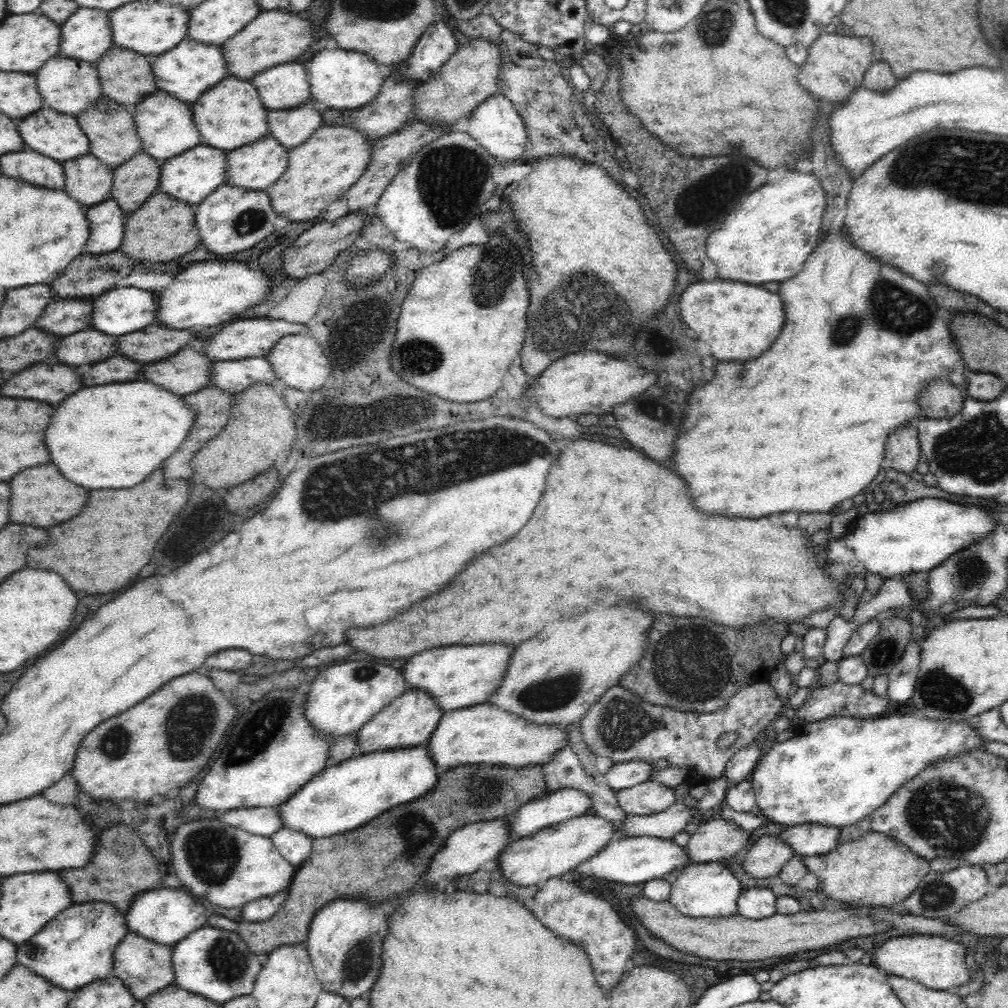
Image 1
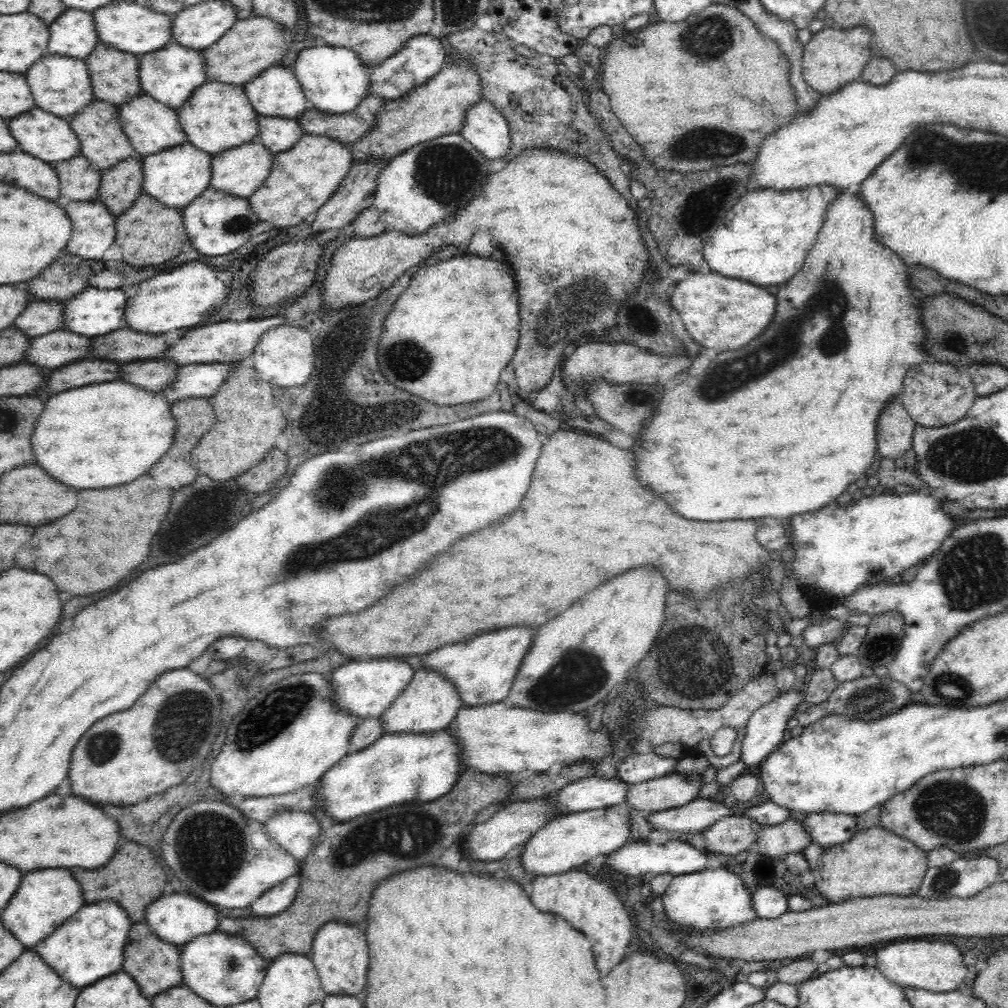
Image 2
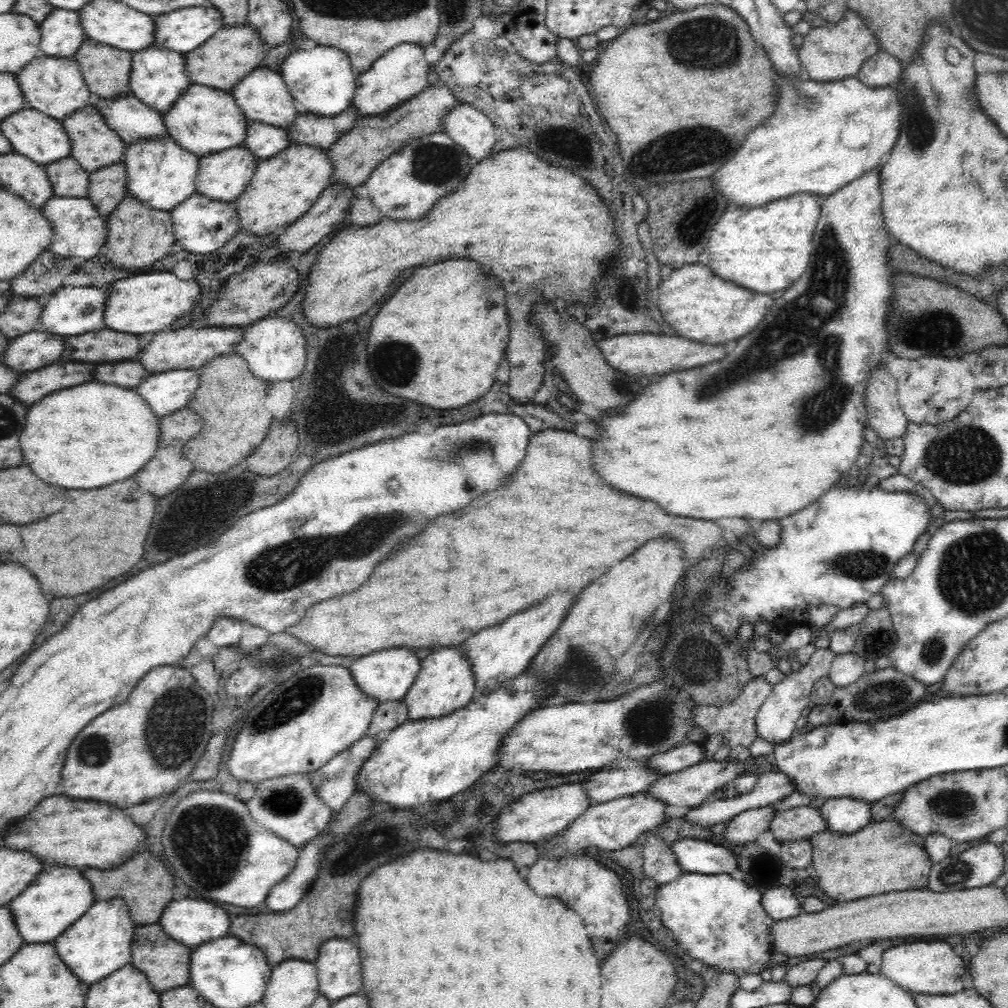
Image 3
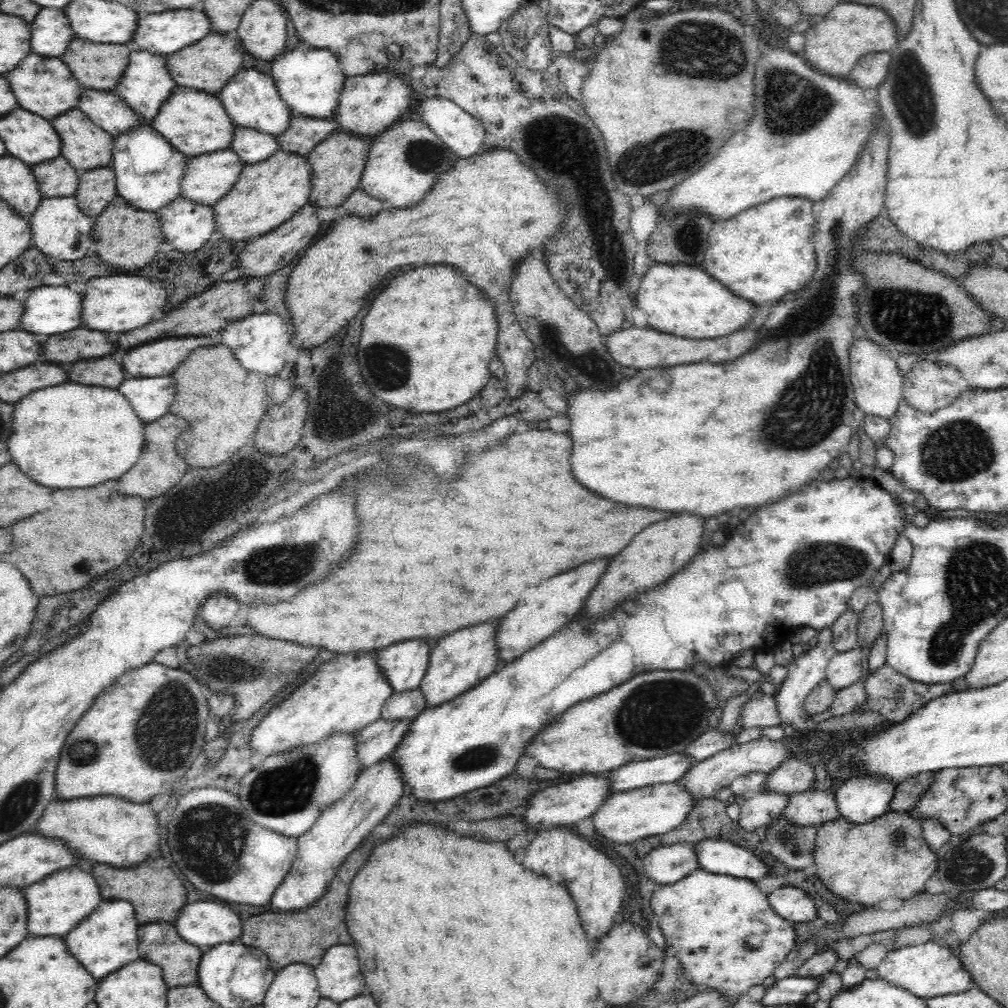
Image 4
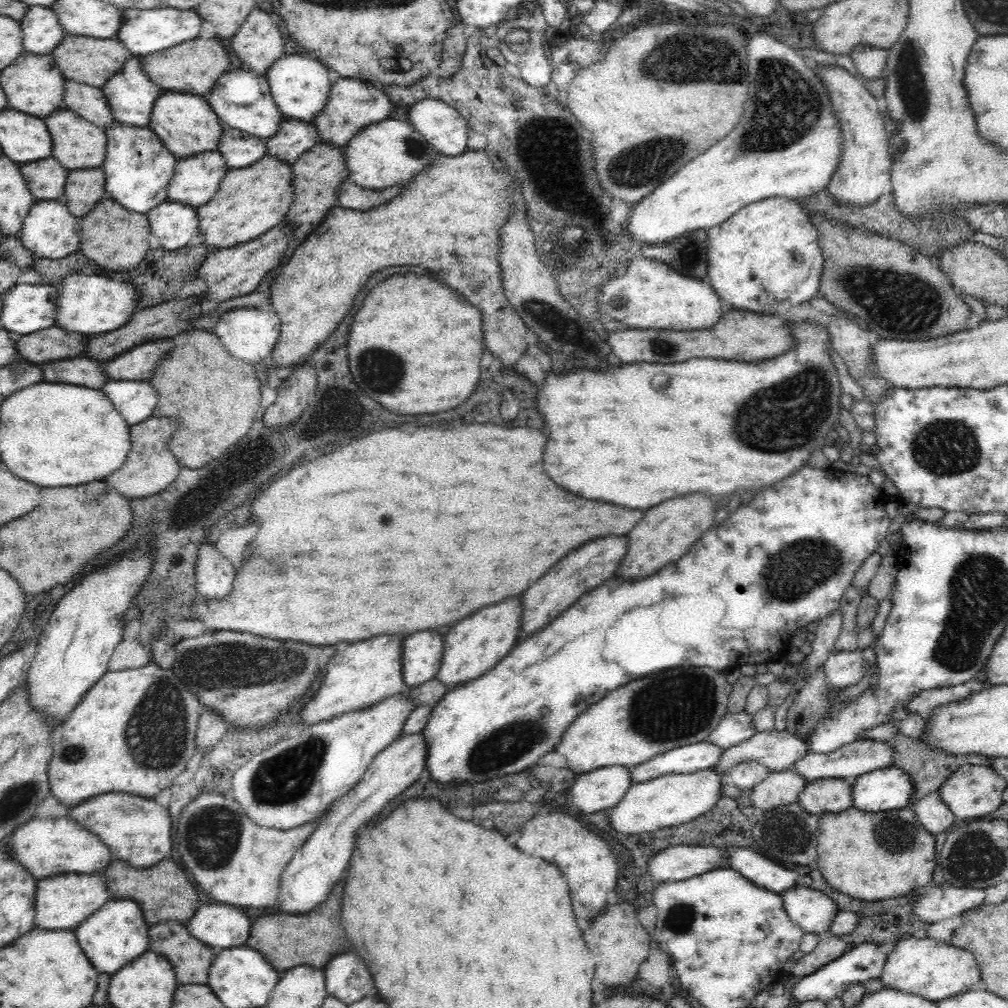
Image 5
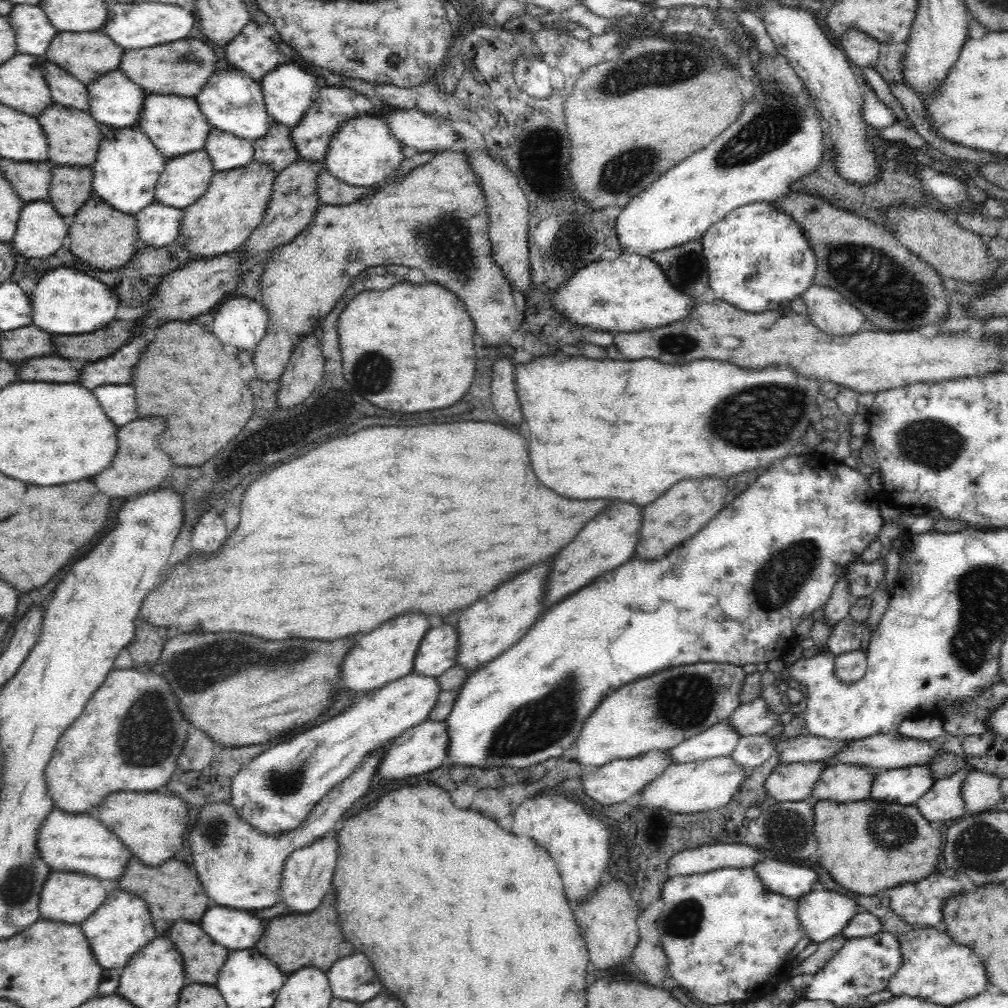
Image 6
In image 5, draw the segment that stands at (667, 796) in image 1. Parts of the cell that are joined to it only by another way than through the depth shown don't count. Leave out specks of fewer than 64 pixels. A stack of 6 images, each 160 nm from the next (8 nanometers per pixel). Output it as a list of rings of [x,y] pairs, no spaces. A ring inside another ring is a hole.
[[[769,730],[754,733],[748,740],[740,742],[728,750],[720,752],[718,762],[712,769],[720,775],[721,780],[740,763],[758,763],[764,765],[768,772],[786,770],[806,754],[806,742],[798,739],[787,730]]]

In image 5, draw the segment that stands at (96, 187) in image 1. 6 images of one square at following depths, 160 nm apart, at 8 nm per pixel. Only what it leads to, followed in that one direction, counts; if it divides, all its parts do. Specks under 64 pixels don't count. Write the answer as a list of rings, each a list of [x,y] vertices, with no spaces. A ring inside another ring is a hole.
[[[44,158],[20,168],[22,178],[34,197],[34,201],[56,201],[64,196],[69,170],[60,166],[57,158]]]

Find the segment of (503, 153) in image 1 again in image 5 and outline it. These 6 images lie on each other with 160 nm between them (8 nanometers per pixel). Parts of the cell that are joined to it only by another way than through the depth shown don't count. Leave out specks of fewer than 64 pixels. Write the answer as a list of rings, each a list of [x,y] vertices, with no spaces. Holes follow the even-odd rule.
[[[428,97],[412,104],[408,123],[440,155],[455,157],[468,151],[468,121],[442,99]]]

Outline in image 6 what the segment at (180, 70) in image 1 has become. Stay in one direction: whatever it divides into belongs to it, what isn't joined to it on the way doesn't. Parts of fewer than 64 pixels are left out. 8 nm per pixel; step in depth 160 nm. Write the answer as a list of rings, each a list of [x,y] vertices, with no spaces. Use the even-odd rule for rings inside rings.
[[[119,68],[88,83],[87,89],[89,114],[96,122],[118,129],[138,126],[145,101],[140,96],[147,95]]]

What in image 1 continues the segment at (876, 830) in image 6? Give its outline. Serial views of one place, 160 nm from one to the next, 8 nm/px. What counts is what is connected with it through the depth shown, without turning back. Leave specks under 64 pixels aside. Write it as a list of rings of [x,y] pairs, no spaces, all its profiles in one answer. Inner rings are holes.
[[[871,831],[861,839],[836,845],[828,854],[815,857],[802,858],[804,866],[816,874],[820,884],[820,890],[830,899],[839,902],[848,902],[852,907],[858,906],[892,906],[902,902],[910,892],[916,890],[916,886],[922,882],[930,872],[930,865],[926,859],[915,855],[907,846],[896,842],[888,835]]]

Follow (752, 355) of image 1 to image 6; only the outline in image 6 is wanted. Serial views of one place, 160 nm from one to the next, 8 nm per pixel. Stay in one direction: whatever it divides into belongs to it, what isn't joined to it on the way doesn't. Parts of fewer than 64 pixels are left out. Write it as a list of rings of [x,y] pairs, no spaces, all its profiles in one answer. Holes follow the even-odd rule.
[[[622,253],[615,260],[596,260],[578,270],[564,288],[560,288],[553,296],[554,306],[563,316],[568,316],[570,322],[582,326],[596,326],[602,332],[640,332],[646,328],[668,326],[672,322],[680,322],[688,318],[698,302],[696,296],[684,294],[676,286],[670,284],[667,274],[649,256]]]

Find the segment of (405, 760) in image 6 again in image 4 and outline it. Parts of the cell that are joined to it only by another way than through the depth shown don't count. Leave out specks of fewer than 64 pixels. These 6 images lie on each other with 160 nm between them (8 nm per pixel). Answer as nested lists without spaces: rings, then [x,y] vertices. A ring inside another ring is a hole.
[[[386,758],[369,766],[356,778],[356,782],[344,798],[325,808],[308,832],[298,838],[296,858],[284,882],[276,888],[270,906],[278,910],[301,910],[317,902],[328,889],[334,872],[340,868],[342,860],[364,840],[372,828],[392,810],[404,790],[400,771],[394,761]]]

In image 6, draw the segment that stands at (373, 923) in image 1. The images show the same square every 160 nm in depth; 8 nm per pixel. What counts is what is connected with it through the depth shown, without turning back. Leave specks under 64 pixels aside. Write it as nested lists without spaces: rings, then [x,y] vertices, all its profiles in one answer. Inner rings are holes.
[[[364,954],[340,958],[325,972],[334,998],[362,1003],[384,992]]]

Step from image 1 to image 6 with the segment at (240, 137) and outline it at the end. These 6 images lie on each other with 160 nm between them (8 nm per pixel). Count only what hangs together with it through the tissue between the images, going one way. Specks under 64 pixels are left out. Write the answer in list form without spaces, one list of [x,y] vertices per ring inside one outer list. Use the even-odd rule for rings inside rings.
[[[147,95],[140,113],[138,127],[144,131],[152,144],[167,158],[190,154],[205,148],[210,124],[195,97],[184,95]]]

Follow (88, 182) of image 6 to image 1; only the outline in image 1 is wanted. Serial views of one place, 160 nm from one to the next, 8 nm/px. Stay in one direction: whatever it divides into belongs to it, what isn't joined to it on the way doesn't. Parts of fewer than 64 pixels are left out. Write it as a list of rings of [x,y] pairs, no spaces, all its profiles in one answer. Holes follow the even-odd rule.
[[[142,151],[113,169],[112,199],[130,214],[158,192],[162,162]]]

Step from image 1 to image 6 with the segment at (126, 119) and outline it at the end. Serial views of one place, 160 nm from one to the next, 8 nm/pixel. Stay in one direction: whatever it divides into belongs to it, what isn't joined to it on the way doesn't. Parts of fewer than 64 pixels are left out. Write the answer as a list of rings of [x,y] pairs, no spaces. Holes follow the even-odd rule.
[[[52,103],[52,106],[46,108],[38,120],[42,124],[46,138],[50,140],[50,156],[48,158],[54,166],[90,167],[96,160],[102,133],[99,122],[96,122],[92,115],[73,108],[64,108],[58,103]]]

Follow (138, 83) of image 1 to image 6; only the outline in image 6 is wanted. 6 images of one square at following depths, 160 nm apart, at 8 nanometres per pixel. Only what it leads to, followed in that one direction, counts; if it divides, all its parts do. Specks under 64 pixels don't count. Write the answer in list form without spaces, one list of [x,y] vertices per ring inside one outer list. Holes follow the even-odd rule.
[[[102,30],[98,32],[58,33],[45,54],[48,62],[76,77],[85,85],[119,68],[126,50],[120,48]]]

